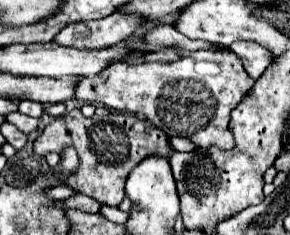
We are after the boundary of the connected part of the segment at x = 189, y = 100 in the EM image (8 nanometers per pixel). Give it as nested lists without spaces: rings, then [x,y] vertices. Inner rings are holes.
[[[196,51],[184,55],[176,63],[136,63],[130,65],[126,61],[118,61],[118,65],[110,65],[110,69],[102,69],[96,77],[78,77],[78,89],[74,91],[74,99],[80,103],[102,103],[106,107],[140,113],[144,119],[152,121],[166,135],[188,137],[196,145],[216,145],[220,149],[232,149],[234,139],[228,131],[230,111],[240,103],[240,99],[252,89],[254,79],[244,71],[242,61],[232,51],[212,53],[212,51]]]

